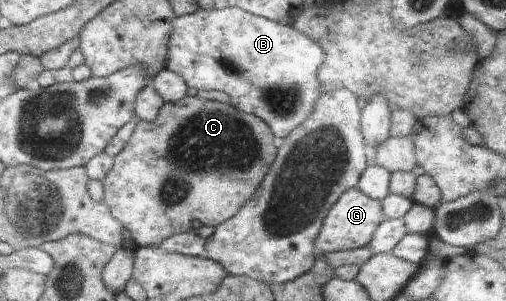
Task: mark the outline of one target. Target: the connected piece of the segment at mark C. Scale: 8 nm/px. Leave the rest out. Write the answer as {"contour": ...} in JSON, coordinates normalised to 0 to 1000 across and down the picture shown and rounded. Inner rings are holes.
{"contour":[[[364,319],[350,339],[324,339],[308,395],[300,402],[273,399],[267,415],[257,462],[249,472],[245,495],[233,515],[223,522],[223,551],[209,578],[204,601],[206,674],[217,691],[221,721],[231,728],[249,767],[257,774],[257,787],[267,801],[269,814],[308,824],[334,781],[364,774],[379,764],[379,734],[395,734],[401,751],[425,757],[441,734],[455,728],[476,688],[504,645],[514,621],[514,601],[522,595],[522,581],[530,575],[532,555],[538,548],[547,512],[549,468],[538,442],[534,419],[512,389],[486,372],[476,372],[458,349],[447,349],[423,332],[401,332],[391,319]]]}

